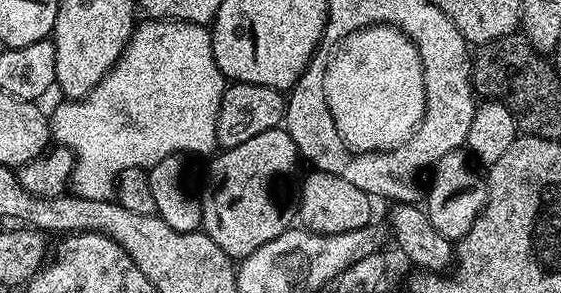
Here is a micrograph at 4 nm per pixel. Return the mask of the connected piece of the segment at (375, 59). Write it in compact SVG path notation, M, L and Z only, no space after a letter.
M368 25L347 35L328 58L325 98L337 130L350 150L363 154L398 149L425 119L425 72L415 43L393 25Z

